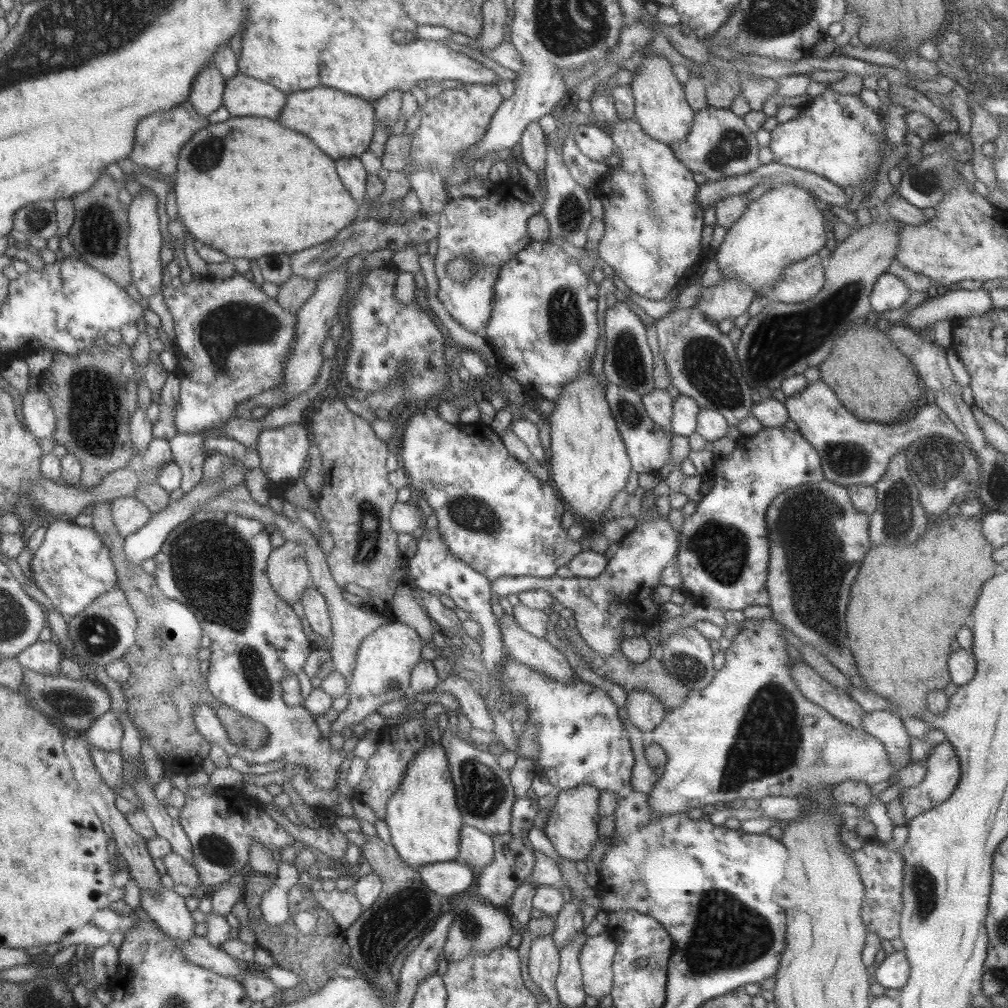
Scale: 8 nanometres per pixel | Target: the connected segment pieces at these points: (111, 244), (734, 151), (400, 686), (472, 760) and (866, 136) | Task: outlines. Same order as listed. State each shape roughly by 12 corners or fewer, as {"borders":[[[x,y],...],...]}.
{"borders":[[[103,172],[71,196],[75,256],[125,290],[127,207]],[[729,109],[695,111],[670,146],[708,181],[753,172],[755,133]],[[387,622],[358,646],[337,730],[410,686],[422,639]],[[440,734],[462,824],[510,827],[508,771],[483,747]],[[826,90],[770,130],[775,162],[845,190],[888,155],[881,114]]]}

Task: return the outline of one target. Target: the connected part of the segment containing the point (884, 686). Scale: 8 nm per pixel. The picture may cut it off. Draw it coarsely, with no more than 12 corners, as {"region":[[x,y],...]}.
{"region":[[980,518],[873,546],[846,646],[866,689],[921,717],[997,573]]}

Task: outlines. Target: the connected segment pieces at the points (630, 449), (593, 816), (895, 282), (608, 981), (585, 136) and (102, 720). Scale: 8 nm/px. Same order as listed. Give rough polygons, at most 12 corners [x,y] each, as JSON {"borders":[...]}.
{"borders":[[[633,390],[604,397],[630,470],[656,473],[670,460],[671,430],[650,421]],[[557,791],[542,831],[559,857],[589,857],[600,792]],[[881,274],[869,298],[873,314],[901,308],[910,290]],[[606,932],[579,951],[585,995],[610,995],[617,943]],[[594,124],[579,125],[577,148],[603,162],[615,147],[610,134]],[[113,711],[85,730],[99,750],[120,750],[123,728]]]}

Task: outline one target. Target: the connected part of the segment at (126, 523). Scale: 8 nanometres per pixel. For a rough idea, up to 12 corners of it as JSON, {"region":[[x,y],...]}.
{"region":[[133,496],[114,498],[110,511],[123,538],[152,516]]}

